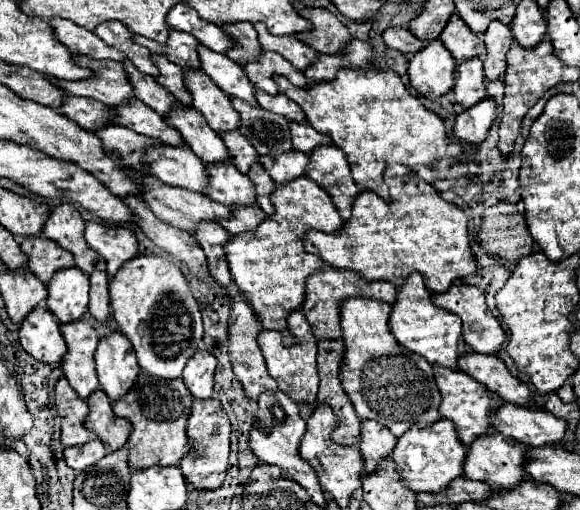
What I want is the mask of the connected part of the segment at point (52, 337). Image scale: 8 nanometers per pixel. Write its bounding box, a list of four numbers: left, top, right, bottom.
[19,307,67,363]

